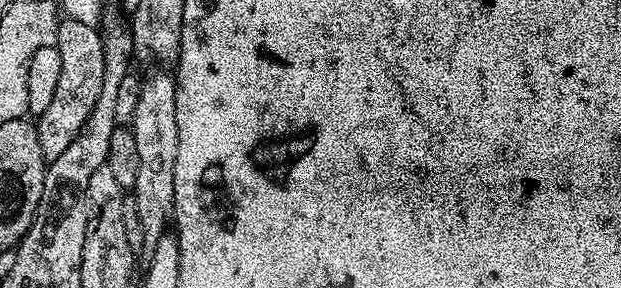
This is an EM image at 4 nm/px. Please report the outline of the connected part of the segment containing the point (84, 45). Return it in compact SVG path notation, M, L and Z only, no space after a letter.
M69 18L63 19L58 25L56 47L60 54L60 82L56 82L56 94L52 94L52 103L48 105L48 110L44 110L44 114L36 120L40 150L48 162L60 158L60 154L64 154L68 146L72 146L72 138L76 138L84 122L88 122L88 114L92 114L96 100L100 98L100 88L104 86L104 46L101 31L95 25L76 22Z

